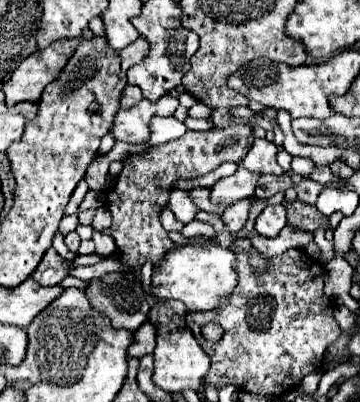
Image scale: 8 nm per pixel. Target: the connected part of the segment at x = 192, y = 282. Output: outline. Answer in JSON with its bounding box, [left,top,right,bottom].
[150,246,236,312]

